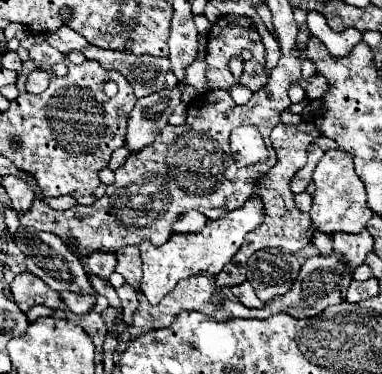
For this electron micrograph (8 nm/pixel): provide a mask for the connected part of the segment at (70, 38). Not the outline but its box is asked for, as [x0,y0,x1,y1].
[46,26,88,54]

